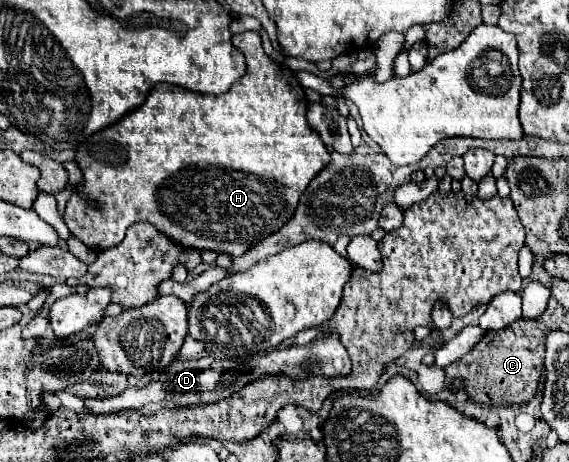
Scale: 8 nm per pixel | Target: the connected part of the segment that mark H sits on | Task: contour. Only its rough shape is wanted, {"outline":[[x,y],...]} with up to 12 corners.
{"outline":[[255,30],[219,96],[155,84],[75,148],[93,250],[241,256],[329,152]]}

